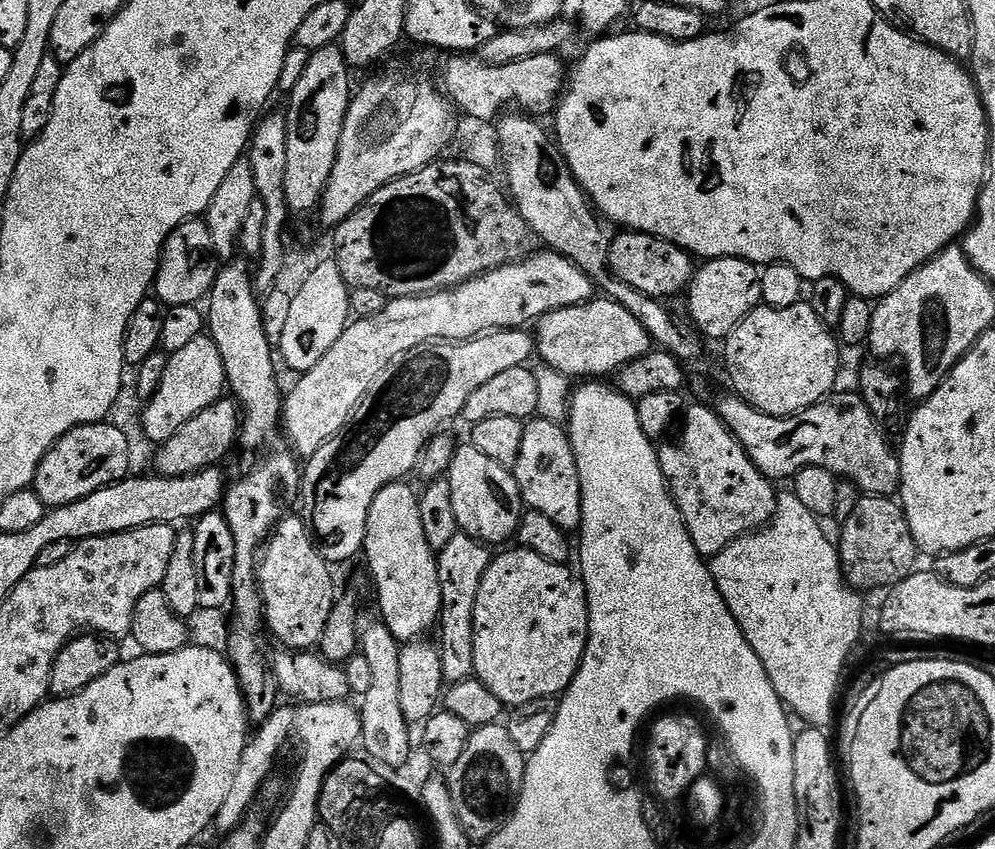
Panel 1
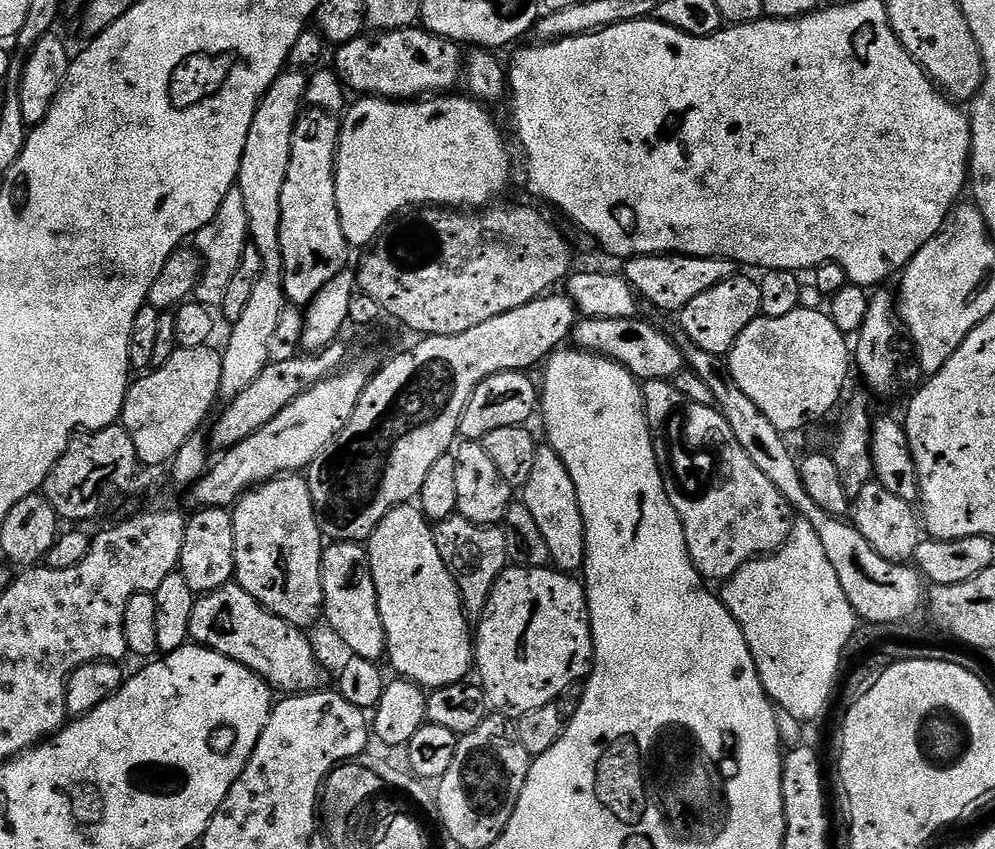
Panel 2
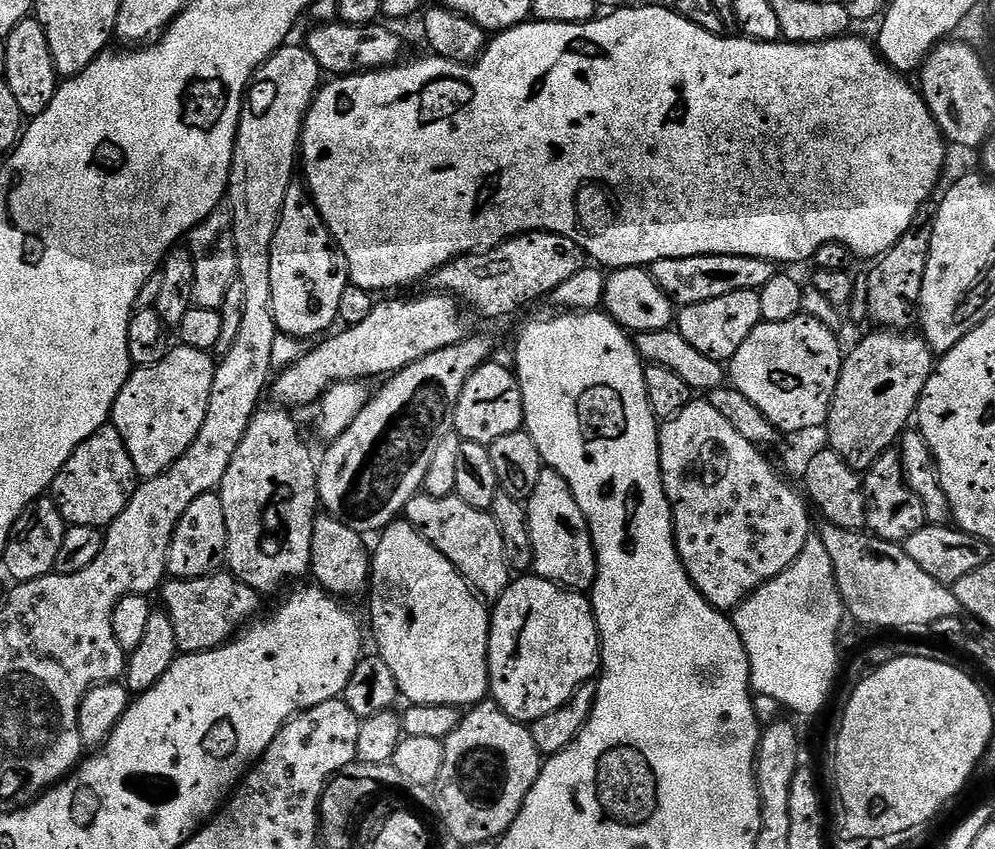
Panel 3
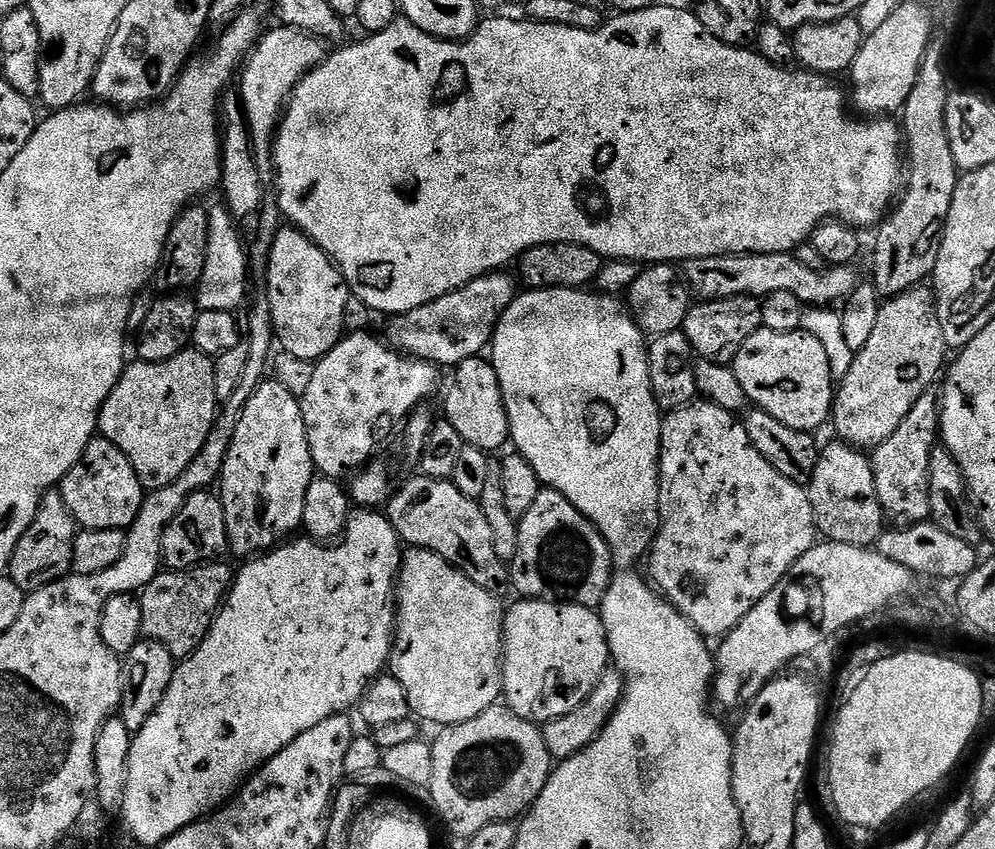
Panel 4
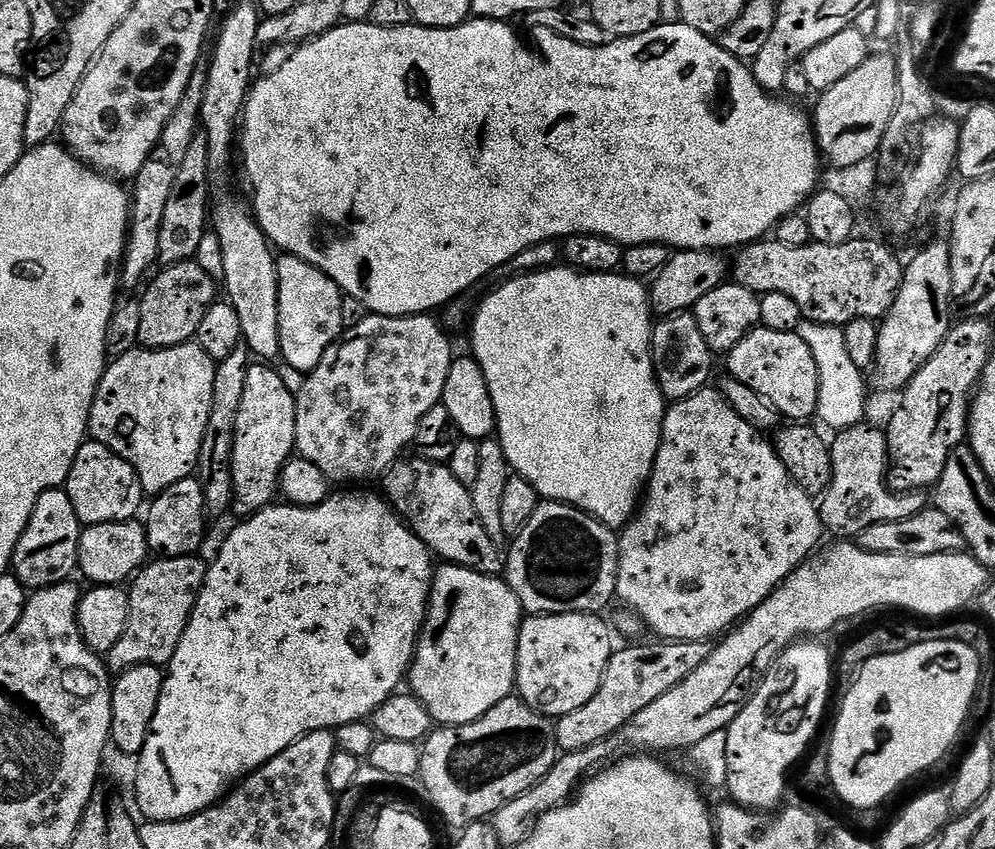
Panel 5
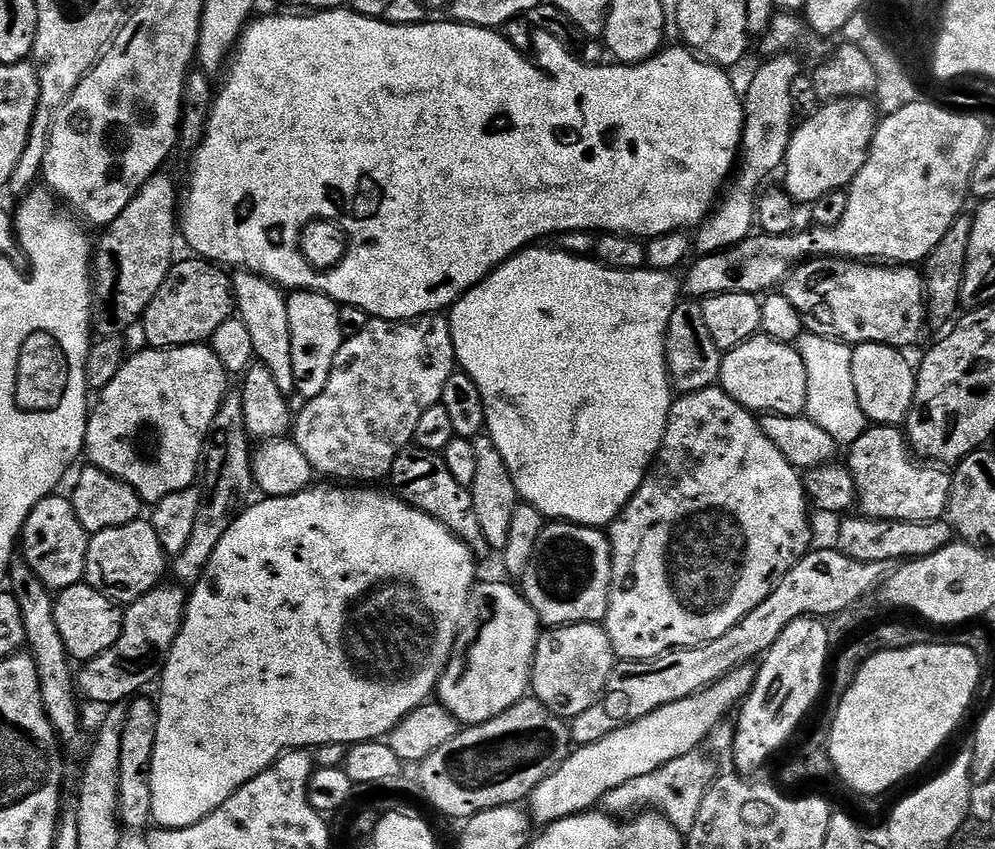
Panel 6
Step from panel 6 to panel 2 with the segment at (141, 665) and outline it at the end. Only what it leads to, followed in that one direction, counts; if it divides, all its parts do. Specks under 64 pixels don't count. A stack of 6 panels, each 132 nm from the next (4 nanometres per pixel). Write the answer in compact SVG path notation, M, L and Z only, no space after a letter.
M235 582L222 586L213 592L205 592L199 597L199 599L197 599L196 605L194 606L194 614L190 614L190 630L188 631L188 635L197 645L199 645L199 647L211 648L213 652L222 654L226 658L230 658L234 662L238 662L242 666L246 666L251 672L257 672L257 674L266 681L268 687L275 690L277 693L299 694L301 692L315 692L325 687L324 668L320 665L320 660L316 657L316 652L312 649L311 642L304 637L307 635L305 635L301 629L294 627L294 625L290 622L286 622L282 618L278 618L278 614L274 614L270 610L263 608L261 604L257 602L250 594L246 594L246 590L242 590L242 586L240 584Z

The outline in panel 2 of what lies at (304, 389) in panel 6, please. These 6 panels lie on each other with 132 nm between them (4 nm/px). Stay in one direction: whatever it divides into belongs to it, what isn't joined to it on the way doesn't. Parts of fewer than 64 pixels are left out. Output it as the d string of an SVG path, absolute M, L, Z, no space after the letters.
M316 70L308 76L300 117L292 135L292 153L286 182L282 186L282 218L280 219L280 267L284 299L289 305L307 306L331 278L345 271L350 245L342 234L342 222L336 205L336 147L340 137L340 121L346 111L346 89L335 71Z

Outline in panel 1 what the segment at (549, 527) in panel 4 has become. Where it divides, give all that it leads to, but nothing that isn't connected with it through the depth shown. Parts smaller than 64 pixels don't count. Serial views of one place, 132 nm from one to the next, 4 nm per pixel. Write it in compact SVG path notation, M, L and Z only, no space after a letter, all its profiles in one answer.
M532 418L524 425L524 445L514 475L525 505L546 514L562 531L572 534L580 527L580 475L567 431L557 421Z

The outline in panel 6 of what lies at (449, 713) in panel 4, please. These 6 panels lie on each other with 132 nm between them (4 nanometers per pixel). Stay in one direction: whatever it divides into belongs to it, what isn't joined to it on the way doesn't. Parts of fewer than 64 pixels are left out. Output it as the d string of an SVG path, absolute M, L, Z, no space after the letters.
M477 583L472 590L471 603L480 612L489 608L492 613L469 634L469 644L457 643L454 653L455 662L448 665L444 672L444 678L438 685L438 700L450 714L454 714L461 725L485 724L490 718L498 718L510 706L514 706L519 700L529 695L532 687L532 667L534 666L534 654L540 641L542 625L538 614L530 606L523 591L519 587L511 588L508 584L484 584Z

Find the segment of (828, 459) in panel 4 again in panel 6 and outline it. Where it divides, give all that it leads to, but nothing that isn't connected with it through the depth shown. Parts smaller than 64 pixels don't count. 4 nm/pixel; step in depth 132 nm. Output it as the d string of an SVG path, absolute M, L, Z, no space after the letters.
M870 426L847 452L846 466L852 471L858 508L863 515L871 520L898 522L930 522L948 516L952 472L935 462L917 462L908 447L907 435L899 427Z

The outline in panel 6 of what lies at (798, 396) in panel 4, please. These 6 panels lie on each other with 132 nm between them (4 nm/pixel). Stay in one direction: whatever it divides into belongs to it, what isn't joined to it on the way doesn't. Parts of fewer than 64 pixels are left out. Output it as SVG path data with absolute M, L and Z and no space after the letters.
M757 334L742 342L742 346L723 353L720 361L719 387L734 402L753 414L777 412L787 416L799 416L806 409L808 383L806 366L800 353L791 344L772 340L769 336Z

